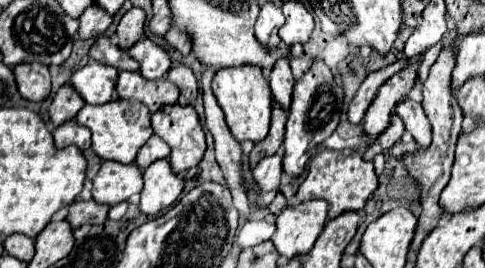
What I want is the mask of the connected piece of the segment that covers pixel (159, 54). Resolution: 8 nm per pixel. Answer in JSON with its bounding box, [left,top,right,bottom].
[128,37,172,79]

